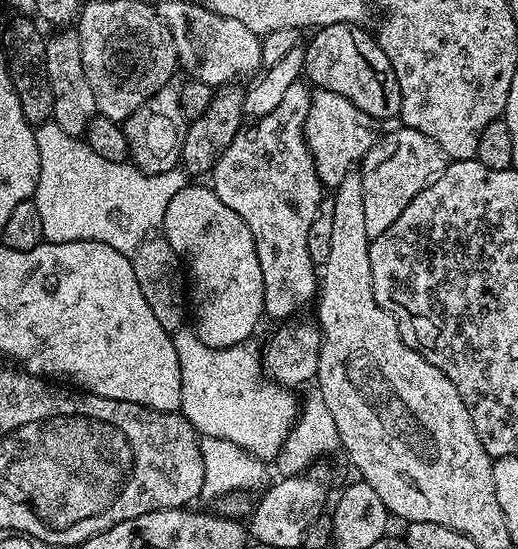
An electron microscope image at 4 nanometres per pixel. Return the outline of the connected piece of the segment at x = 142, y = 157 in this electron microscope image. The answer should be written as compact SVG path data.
M168 84L149 96L137 112L133 112L121 124L125 140L129 144L129 158L138 170L147 174L160 174L176 169L183 157L183 141L187 135L189 119L183 115L179 86Z

